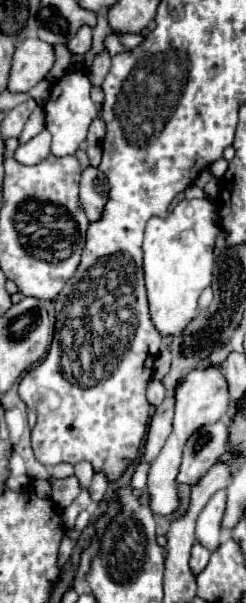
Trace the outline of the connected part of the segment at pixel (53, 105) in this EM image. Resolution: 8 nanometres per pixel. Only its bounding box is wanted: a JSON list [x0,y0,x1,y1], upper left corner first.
[43,69,99,157]

